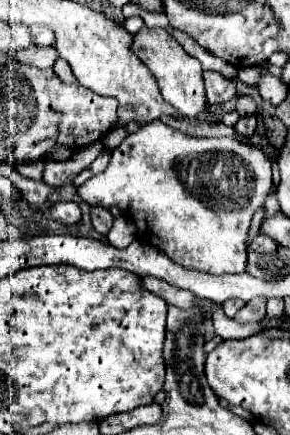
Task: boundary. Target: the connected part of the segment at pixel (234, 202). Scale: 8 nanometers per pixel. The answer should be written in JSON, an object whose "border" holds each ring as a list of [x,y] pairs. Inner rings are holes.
{"border":[[[159,121],[127,135],[121,145],[113,149],[107,169],[85,181],[77,193],[93,207],[119,207],[135,225],[137,239],[159,247],[173,263],[201,273],[225,275],[245,271],[251,219],[253,213],[263,207],[271,185],[271,163],[259,147],[239,143],[233,137],[193,137]]]}

